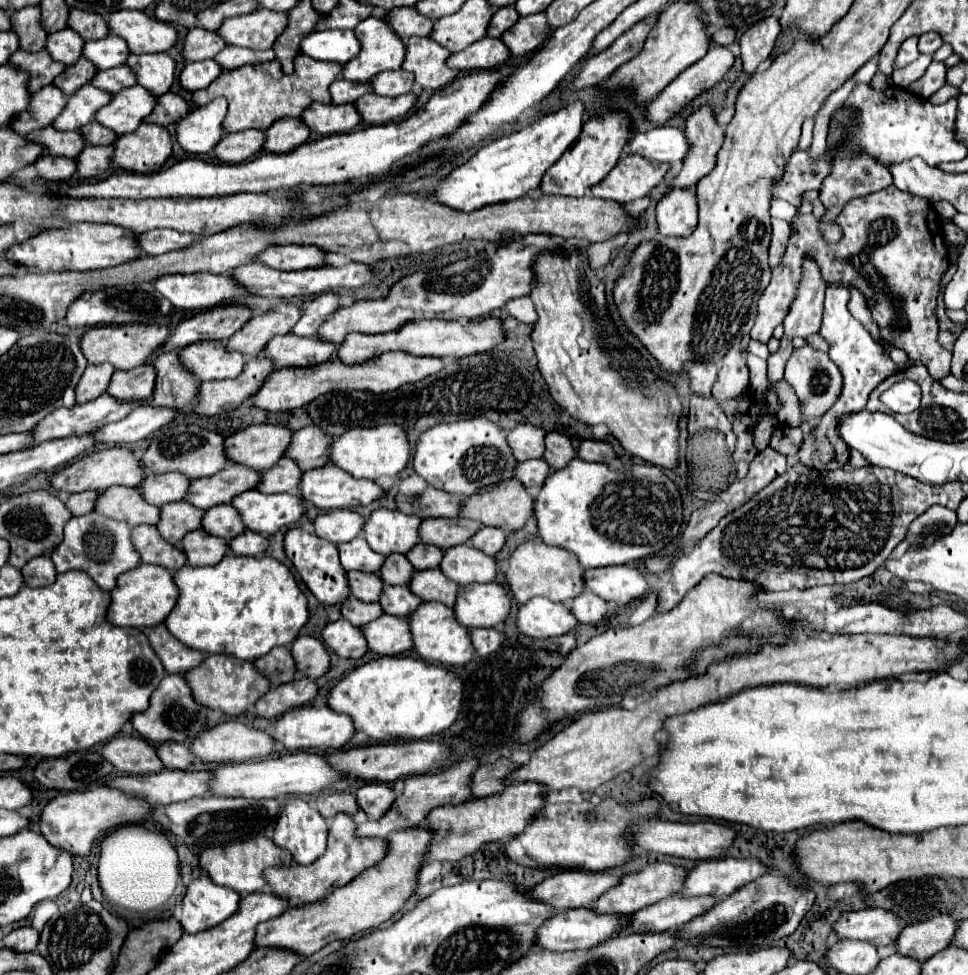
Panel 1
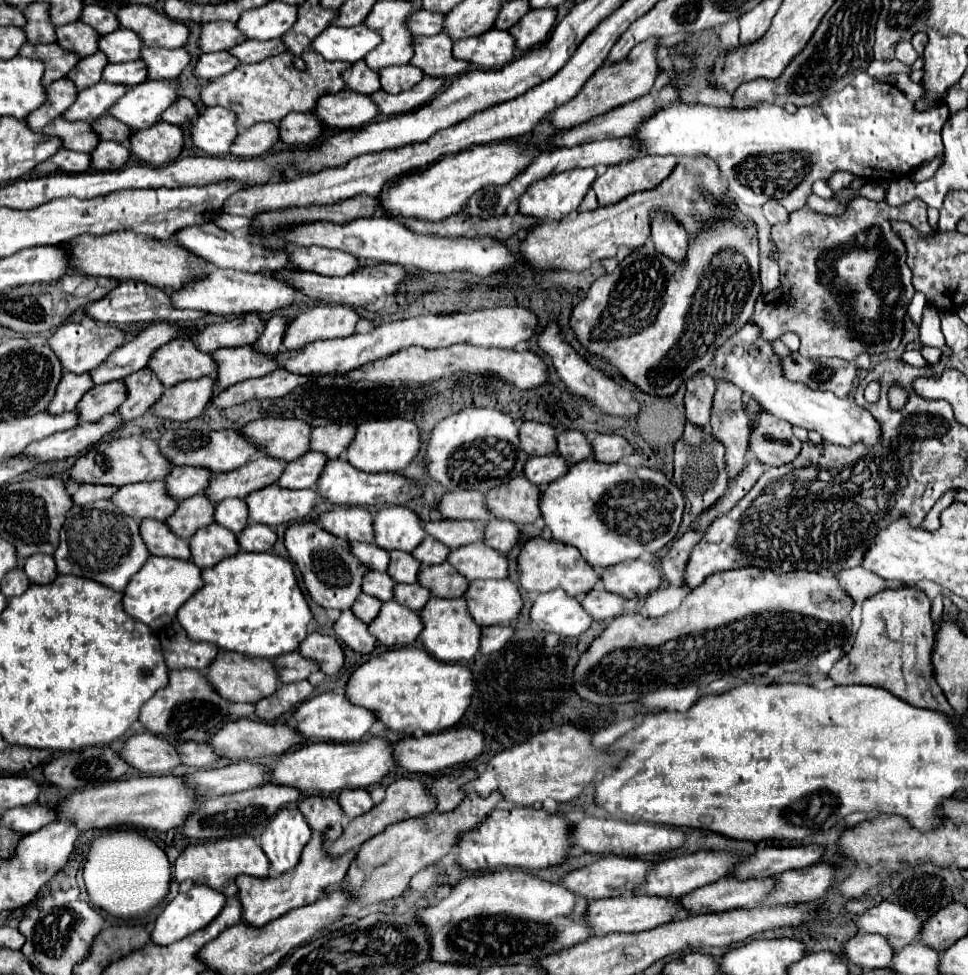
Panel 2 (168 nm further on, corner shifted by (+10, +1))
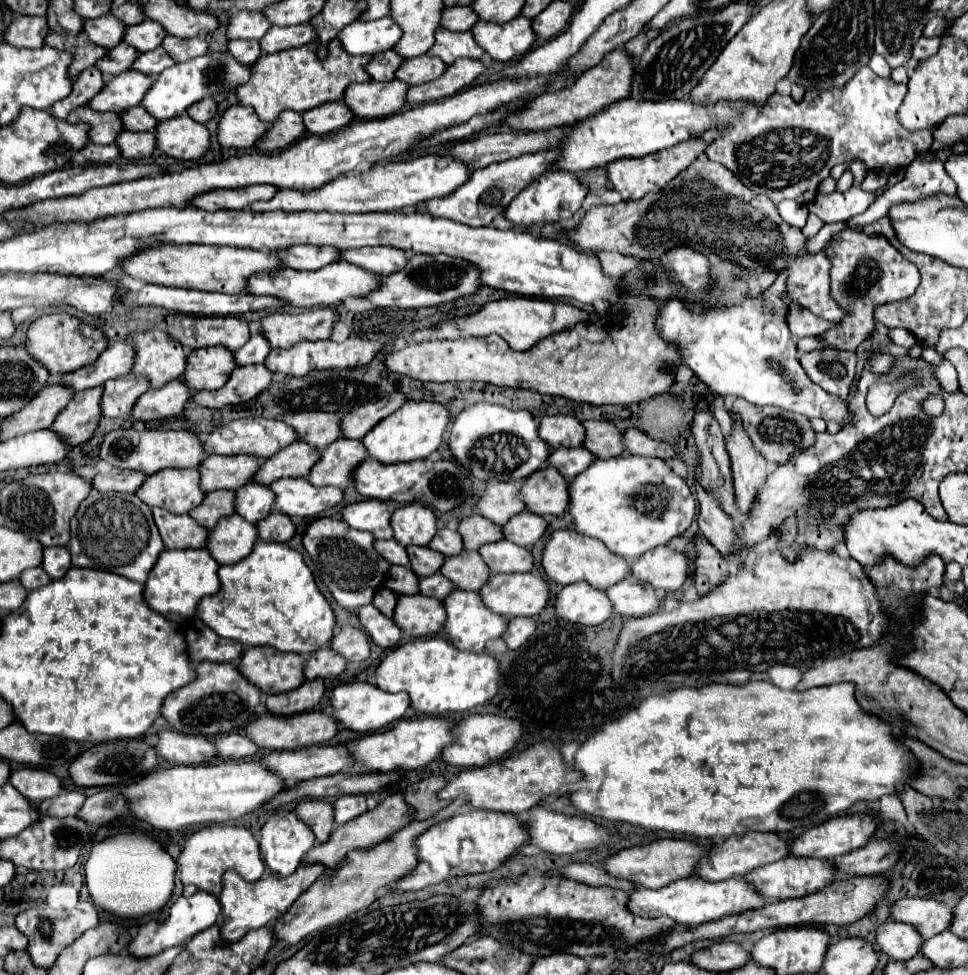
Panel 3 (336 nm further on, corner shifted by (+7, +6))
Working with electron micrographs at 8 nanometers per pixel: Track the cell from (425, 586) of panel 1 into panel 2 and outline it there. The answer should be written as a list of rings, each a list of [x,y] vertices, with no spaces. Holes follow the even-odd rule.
[[[449,563],[423,567],[419,573],[419,583],[429,587],[435,597],[457,599],[463,597],[469,581]]]

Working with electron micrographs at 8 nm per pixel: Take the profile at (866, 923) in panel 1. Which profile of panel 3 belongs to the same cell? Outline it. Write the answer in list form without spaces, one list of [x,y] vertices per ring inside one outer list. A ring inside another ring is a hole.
[[[902,898],[890,906],[890,920],[910,924],[920,936],[930,938],[946,930],[952,920],[952,910],[936,900]]]

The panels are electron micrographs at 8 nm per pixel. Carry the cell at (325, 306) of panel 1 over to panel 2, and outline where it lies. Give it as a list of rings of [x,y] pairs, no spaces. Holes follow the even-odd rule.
[[[281,315],[271,317],[265,323],[265,329],[263,329],[259,341],[253,343],[253,349],[257,353],[263,353],[263,355],[273,355],[275,351],[279,351],[281,343],[283,343],[283,333],[287,329],[287,323],[289,323],[289,319],[285,319]]]

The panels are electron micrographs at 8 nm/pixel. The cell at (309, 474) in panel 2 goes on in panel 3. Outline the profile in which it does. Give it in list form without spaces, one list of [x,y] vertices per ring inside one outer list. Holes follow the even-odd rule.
[[[340,438],[320,452],[318,462],[308,474],[308,482],[314,486],[348,486],[350,470],[364,458],[368,456],[360,440]]]

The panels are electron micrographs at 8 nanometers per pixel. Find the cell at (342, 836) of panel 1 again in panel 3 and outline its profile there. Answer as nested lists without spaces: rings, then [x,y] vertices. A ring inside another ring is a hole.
[[[306,864],[306,866],[300,866],[294,874],[286,876],[286,878],[266,874],[256,882],[246,882],[238,872],[226,870],[224,890],[220,894],[220,898],[222,898],[220,900],[222,916],[226,918],[226,922],[222,926],[222,938],[226,942],[236,942],[250,930],[274,924],[284,912],[288,912],[288,908],[296,902],[296,898],[302,892],[306,892],[316,882],[316,878],[322,876],[324,872],[328,872],[328,868],[324,868],[322,864]]]

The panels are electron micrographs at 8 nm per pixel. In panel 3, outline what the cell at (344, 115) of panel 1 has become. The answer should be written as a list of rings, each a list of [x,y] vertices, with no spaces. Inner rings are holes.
[[[400,80],[390,82],[364,82],[350,84],[344,92],[344,104],[348,110],[364,120],[386,118],[396,114],[404,106],[404,94],[408,84]]]

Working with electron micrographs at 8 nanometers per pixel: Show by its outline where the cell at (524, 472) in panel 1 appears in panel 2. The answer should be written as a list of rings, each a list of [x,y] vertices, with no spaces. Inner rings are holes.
[[[557,455],[529,457],[529,461],[525,465],[525,477],[535,485],[547,487],[551,481],[555,481],[563,473],[567,473],[567,469],[569,469],[569,463]]]

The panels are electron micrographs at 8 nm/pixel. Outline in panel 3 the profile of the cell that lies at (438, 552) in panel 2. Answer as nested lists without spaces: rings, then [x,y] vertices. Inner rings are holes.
[[[442,528],[436,532],[436,536],[432,538],[432,542],[428,544],[428,548],[444,554],[444,556],[458,556],[462,552],[462,540],[458,536],[458,532]]]

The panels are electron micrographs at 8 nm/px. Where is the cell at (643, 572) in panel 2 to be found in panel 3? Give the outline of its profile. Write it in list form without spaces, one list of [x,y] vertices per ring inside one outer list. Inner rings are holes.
[[[658,546],[654,550],[648,550],[646,554],[642,554],[640,558],[636,558],[632,564],[630,564],[630,570],[632,570],[632,576],[638,578],[640,582],[644,584],[650,584],[654,590],[666,590],[666,592],[676,592],[686,576],[688,576],[688,560],[684,554],[680,552],[674,552],[666,546]]]

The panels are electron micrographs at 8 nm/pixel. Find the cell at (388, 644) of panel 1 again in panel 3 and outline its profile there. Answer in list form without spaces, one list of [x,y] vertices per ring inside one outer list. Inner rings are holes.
[[[398,596],[394,608],[394,624],[402,630],[404,638],[428,638],[442,630],[446,612],[440,600],[428,596]]]

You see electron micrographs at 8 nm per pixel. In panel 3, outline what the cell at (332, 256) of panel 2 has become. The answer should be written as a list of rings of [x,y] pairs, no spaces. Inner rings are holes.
[[[350,248],[342,250],[340,260],[376,274],[390,274],[398,272],[398,268],[404,268],[408,258],[402,250],[396,248]]]

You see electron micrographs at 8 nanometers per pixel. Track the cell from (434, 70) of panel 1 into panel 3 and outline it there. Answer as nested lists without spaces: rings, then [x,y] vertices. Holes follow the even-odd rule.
[[[440,28],[436,32],[436,42],[428,50],[428,54],[438,56],[442,62],[446,62],[446,54],[454,54],[454,58],[450,58],[450,62],[446,62],[446,64],[452,64],[454,60],[462,58],[464,54],[470,54],[468,58],[474,58],[474,60],[480,60],[484,56],[480,46],[474,44],[472,32],[450,32],[444,28]]]

